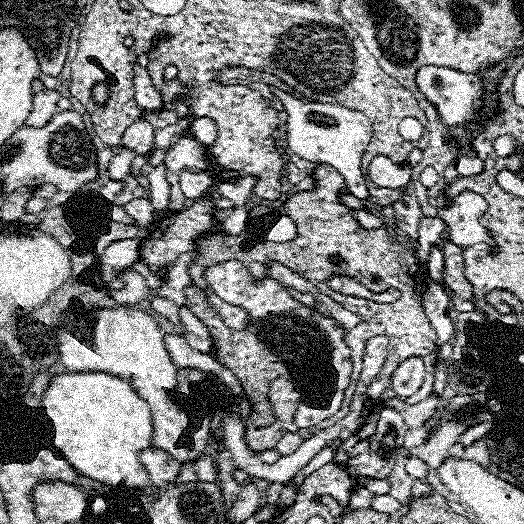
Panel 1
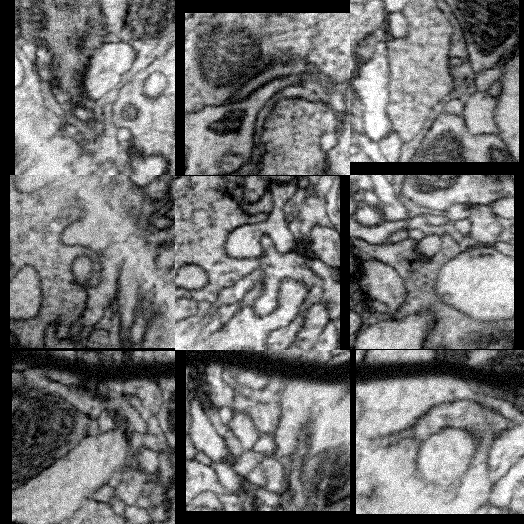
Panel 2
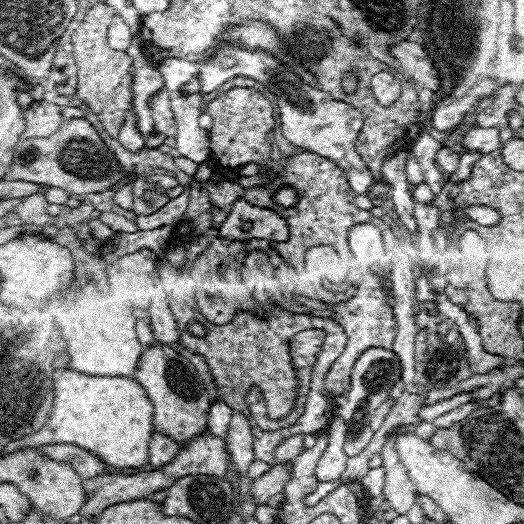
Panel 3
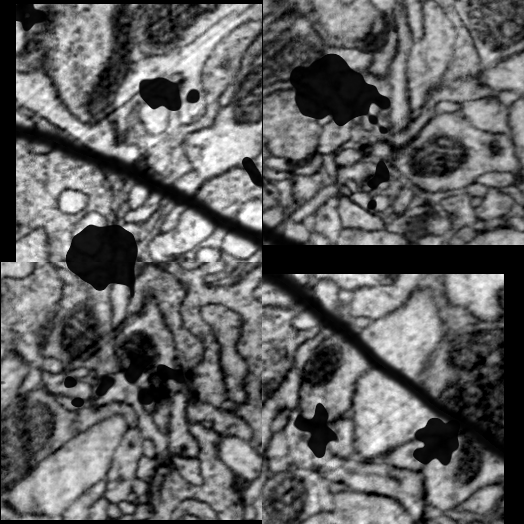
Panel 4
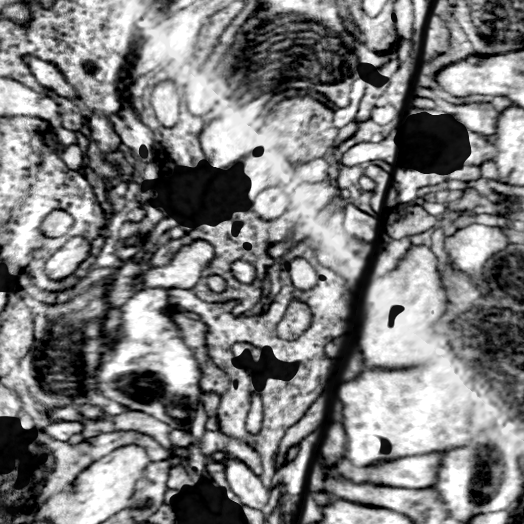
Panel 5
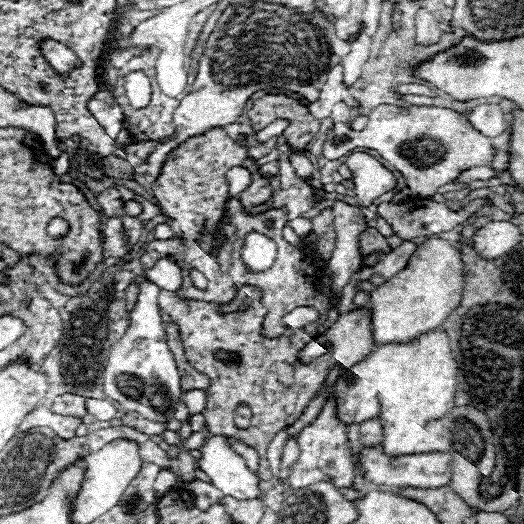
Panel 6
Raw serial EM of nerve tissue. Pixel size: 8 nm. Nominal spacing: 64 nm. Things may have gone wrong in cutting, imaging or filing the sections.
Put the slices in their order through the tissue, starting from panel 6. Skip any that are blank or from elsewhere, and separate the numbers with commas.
6, 5, 4, 3, 2, 1

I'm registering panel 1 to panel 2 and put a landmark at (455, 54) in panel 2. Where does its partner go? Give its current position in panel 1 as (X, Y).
(77, 58)

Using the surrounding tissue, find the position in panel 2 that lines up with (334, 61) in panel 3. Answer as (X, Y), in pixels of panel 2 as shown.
(201, 74)

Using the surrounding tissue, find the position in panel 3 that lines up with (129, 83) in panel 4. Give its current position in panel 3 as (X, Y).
(412, 61)

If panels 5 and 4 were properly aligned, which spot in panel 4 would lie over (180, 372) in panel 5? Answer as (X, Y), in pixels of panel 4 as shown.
(161, 339)

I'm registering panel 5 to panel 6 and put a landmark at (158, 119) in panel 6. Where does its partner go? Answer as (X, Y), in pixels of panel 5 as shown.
(189, 145)

